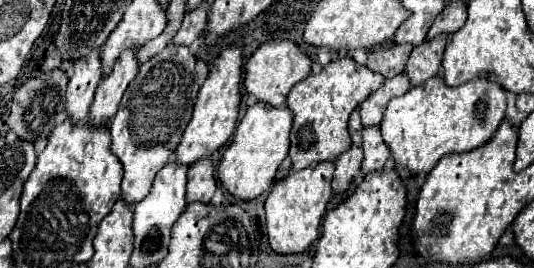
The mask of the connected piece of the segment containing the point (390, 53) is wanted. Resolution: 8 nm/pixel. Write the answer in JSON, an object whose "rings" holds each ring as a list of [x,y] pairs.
{"rings":[[[410,45],[376,47],[368,53],[366,67],[370,67],[370,71],[374,71],[374,73],[380,73],[384,79],[390,79],[398,73],[404,73],[410,51],[412,51]]]}

